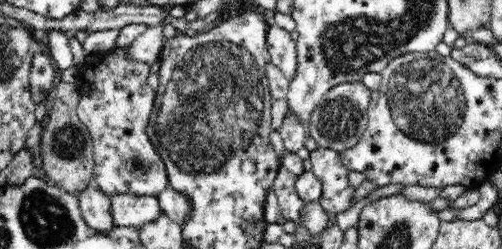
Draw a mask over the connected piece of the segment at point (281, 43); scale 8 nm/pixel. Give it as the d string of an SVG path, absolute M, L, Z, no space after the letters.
M273 21L268 22L266 40L271 62L291 81L297 69L296 41L290 37L290 32L278 27Z

